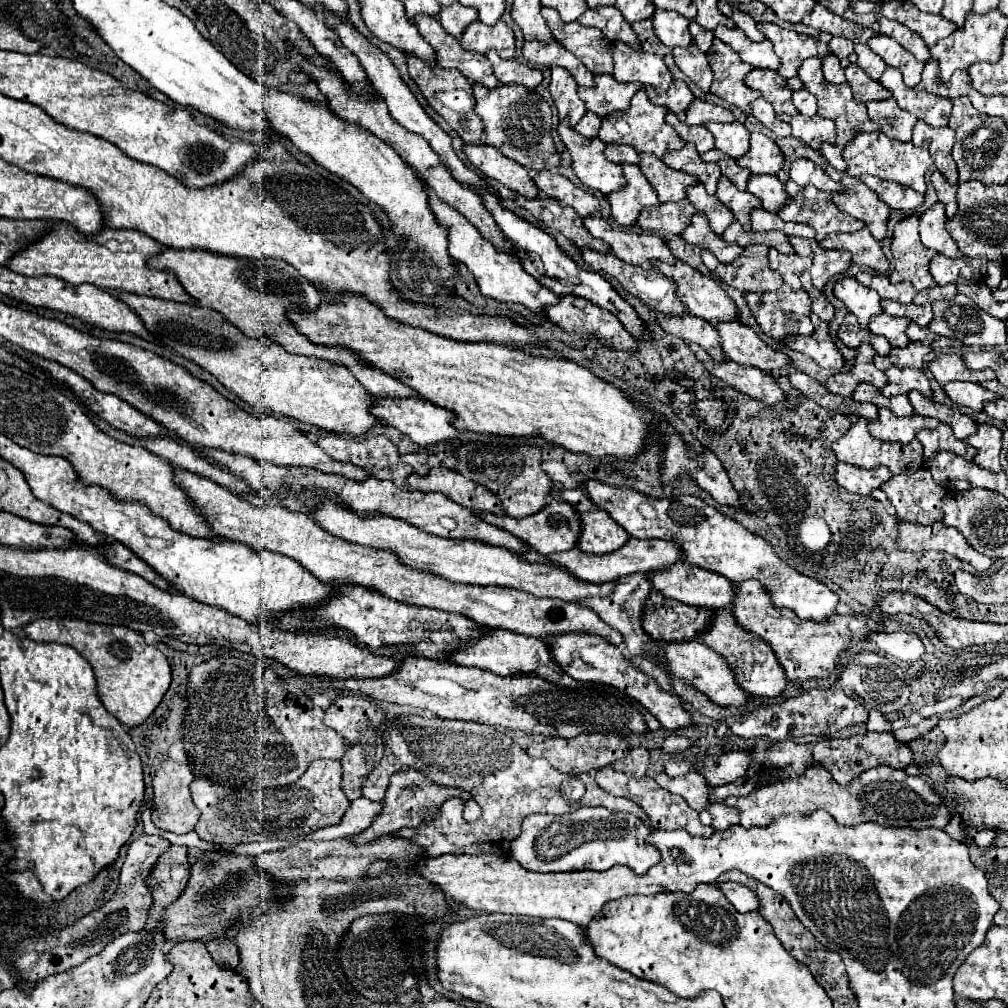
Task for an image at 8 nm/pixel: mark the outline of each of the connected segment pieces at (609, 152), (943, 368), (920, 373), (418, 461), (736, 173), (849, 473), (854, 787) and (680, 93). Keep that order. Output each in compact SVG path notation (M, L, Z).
M606 144L604 154L606 158L610 158L610 162L616 162L616 164L638 164L640 162L640 156L632 146Z
M944 354L944 356L938 356L936 360L932 360L928 364L930 372L934 374L934 378L940 382L940 384L946 384L946 382L952 382L952 380L962 380L962 382L988 382L988 380L994 380L996 374L986 368L986 370L970 370L966 368L962 356L958 354Z
M892 366L888 372L888 384L880 390L886 398L898 396L898 394L908 394L910 390L918 390L920 394L932 398L932 388L930 382L924 374L924 370L910 370L910 368L896 368Z
M412 452L412 454L404 454L400 458L404 464L410 464L414 468L414 472L418 472L420 476L428 474L428 464L426 464L426 454L424 452Z
M710 150L710 152L702 154L702 160L704 160L704 162L714 162L714 164L718 164L720 170L722 170L722 174L728 176L738 190L746 190L746 184L748 184L748 180L750 180L752 174L750 174L748 170L742 170L742 168L736 164L736 160L726 158L726 154L718 154L718 150Z
M842 462L836 464L836 482L846 488L852 494L870 496L874 490L878 490L886 480L892 478L892 472L884 466L862 470L858 466L846 466Z
M876 766L860 774L850 786L838 786L832 774L824 768L808 768L802 776L764 786L748 796L726 798L728 806L740 810L740 824L744 828L768 826L780 814L810 814L812 810L826 810L838 824L856 826L864 822L876 822L884 826L910 826L910 828L940 828L950 822L950 810L936 794L936 790L924 778L906 776L904 770L890 770L888 766Z
M674 80L670 90L666 90L664 94L656 94L656 92L652 92L652 88L646 88L646 90L654 104L660 104L660 106L666 106L668 110L672 110L678 116L678 120L686 118L686 110L694 100L694 94L690 92L688 84L682 80Z

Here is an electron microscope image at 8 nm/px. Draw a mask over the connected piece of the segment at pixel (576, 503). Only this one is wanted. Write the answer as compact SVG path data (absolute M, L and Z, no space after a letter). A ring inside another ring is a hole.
M560 488L560 490L554 490L552 496L562 498L570 506L574 506L574 510L578 512L580 522L582 522L578 548L582 552L610 554L618 550L630 538L626 536L622 528L618 528L618 524L612 518L608 518L604 510L598 510L598 506L590 504L590 498L586 498L582 488L574 488L574 490Z

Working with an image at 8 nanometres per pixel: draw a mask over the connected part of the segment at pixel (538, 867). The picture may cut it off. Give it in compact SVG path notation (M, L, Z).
M580 808L570 814L532 814L522 824L522 834L512 842L510 856L516 858L526 870L534 872L570 872L570 870L608 870L616 864L628 866L634 874L646 874L646 870L658 862L654 846L646 846L646 834L650 828L632 814L610 812L606 808Z

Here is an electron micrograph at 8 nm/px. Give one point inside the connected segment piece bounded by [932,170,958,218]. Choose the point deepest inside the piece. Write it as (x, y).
(946, 194)

